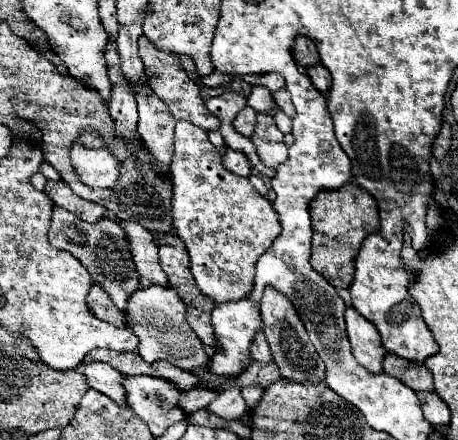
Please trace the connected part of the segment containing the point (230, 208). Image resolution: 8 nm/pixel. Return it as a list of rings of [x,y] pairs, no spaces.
[[[177,122],[171,166],[173,226],[187,246],[197,288],[217,304],[245,298],[253,288],[257,260],[281,234],[279,214],[247,178],[231,174],[223,166],[207,132],[189,122]]]

